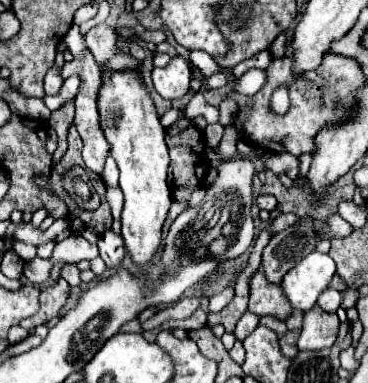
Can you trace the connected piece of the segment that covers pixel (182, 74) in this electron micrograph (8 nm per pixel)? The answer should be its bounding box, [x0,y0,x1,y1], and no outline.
[152,56,190,100]

